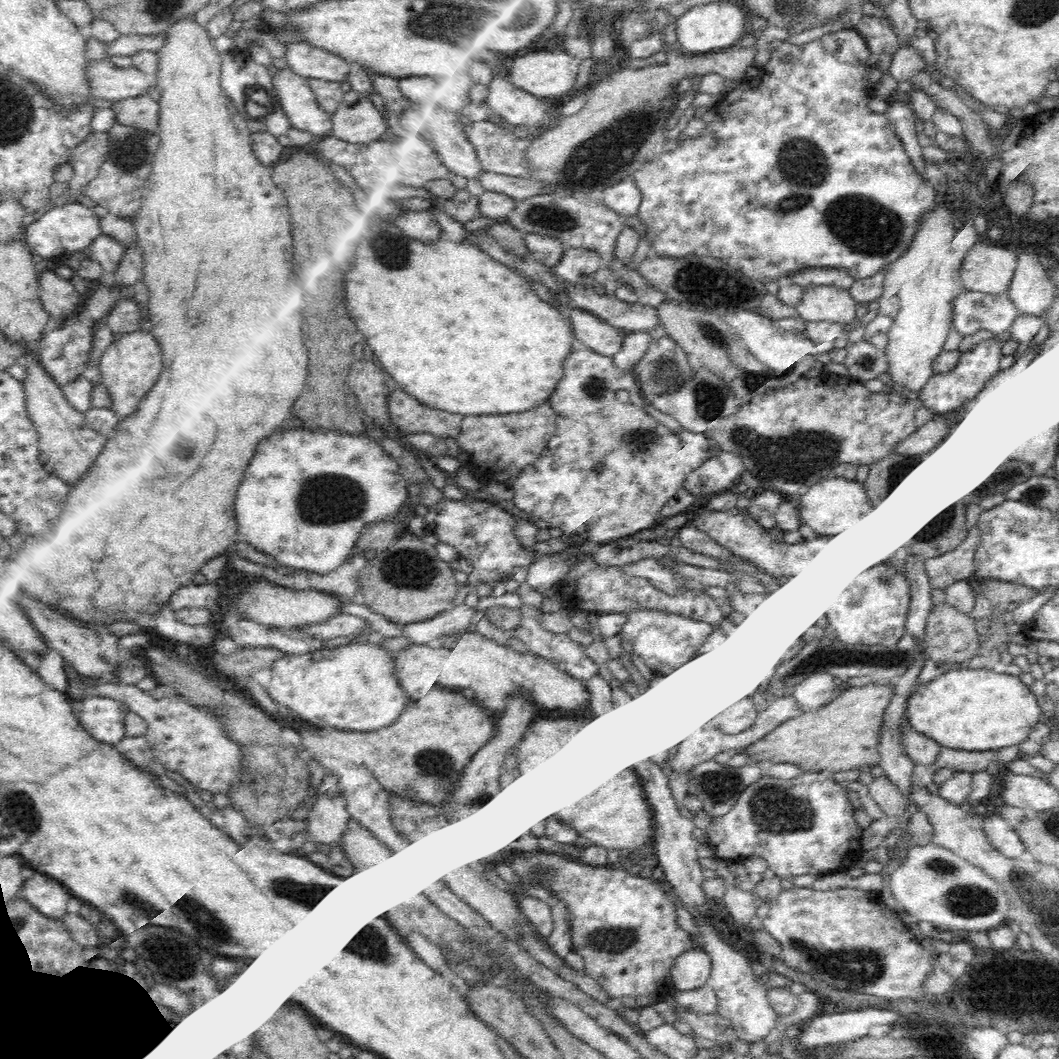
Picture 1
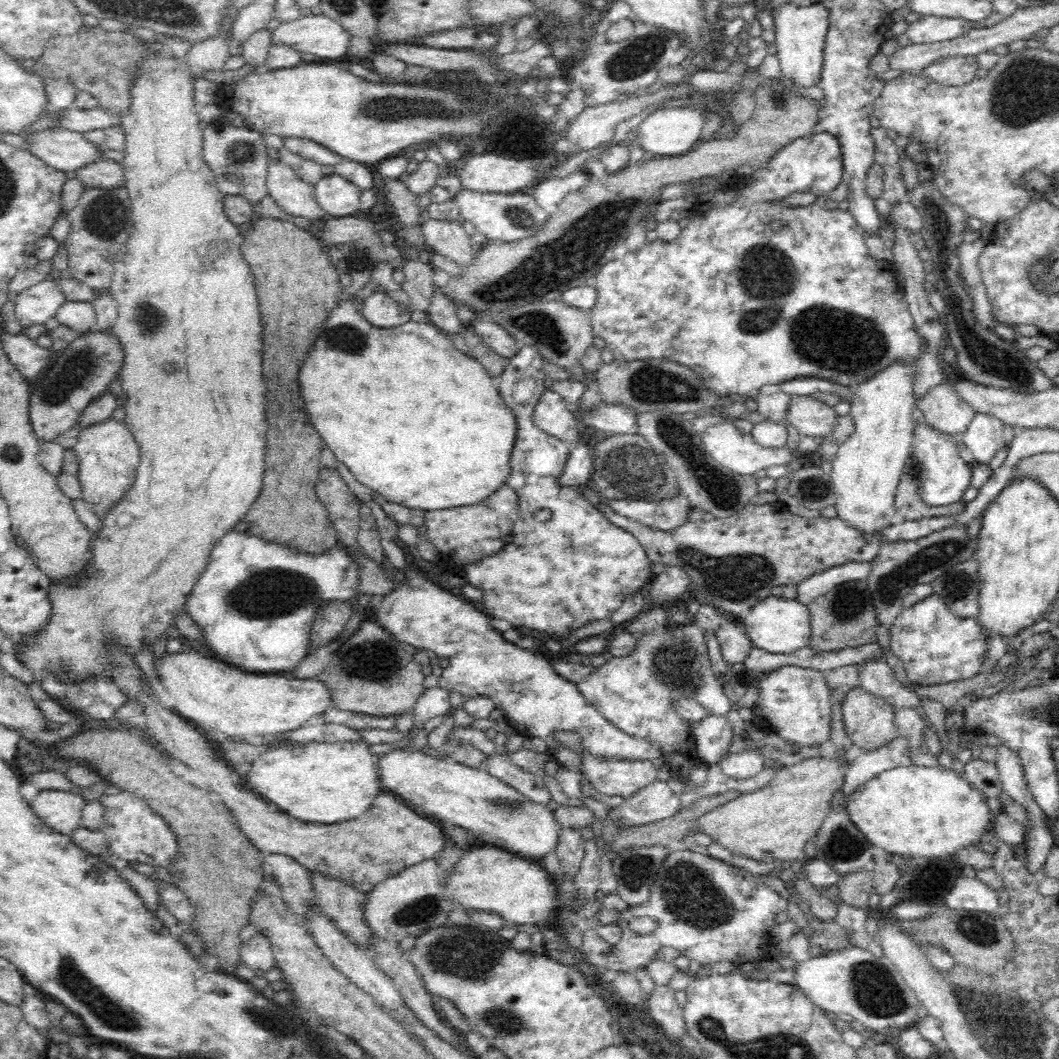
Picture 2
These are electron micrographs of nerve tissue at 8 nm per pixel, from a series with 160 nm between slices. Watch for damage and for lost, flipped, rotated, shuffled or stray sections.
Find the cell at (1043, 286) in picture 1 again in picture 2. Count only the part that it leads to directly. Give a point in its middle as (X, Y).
(985, 438)

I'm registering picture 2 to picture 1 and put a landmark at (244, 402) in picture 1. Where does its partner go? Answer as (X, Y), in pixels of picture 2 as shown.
(211, 498)

